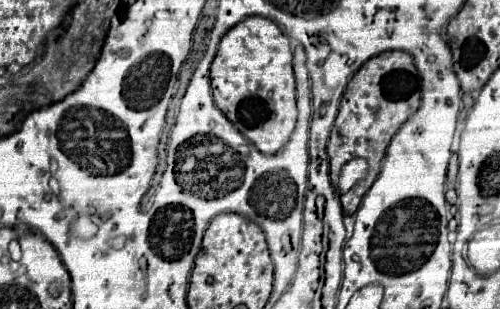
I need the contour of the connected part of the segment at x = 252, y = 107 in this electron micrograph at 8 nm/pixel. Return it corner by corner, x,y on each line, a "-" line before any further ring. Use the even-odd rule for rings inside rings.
251,16
237,26
233,26
219,42
217,56
211,64
211,90
215,104
225,112
231,124
249,138
263,154
279,152
291,138
297,122
295,104
295,78
293,78
293,52
289,48
289,38
283,30
261,16

